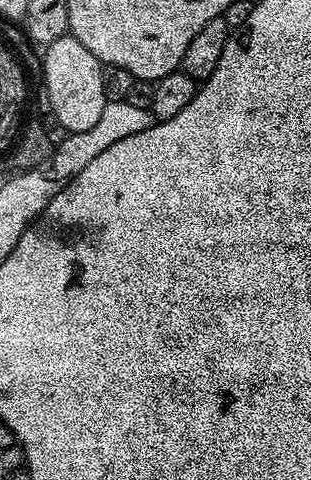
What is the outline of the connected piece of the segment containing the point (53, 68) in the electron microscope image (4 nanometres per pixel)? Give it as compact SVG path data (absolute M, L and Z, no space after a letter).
M69 33L61 35L56 41L45 44L43 51L46 52L42 55L42 79L46 82L46 99L50 102L49 114L62 127L63 132L92 129L100 113L104 113L104 105L108 102L104 93L104 77L102 76L104 64L95 55L88 53L88 49L84 49L84 45L80 45L80 41L76 41L76 37Z

